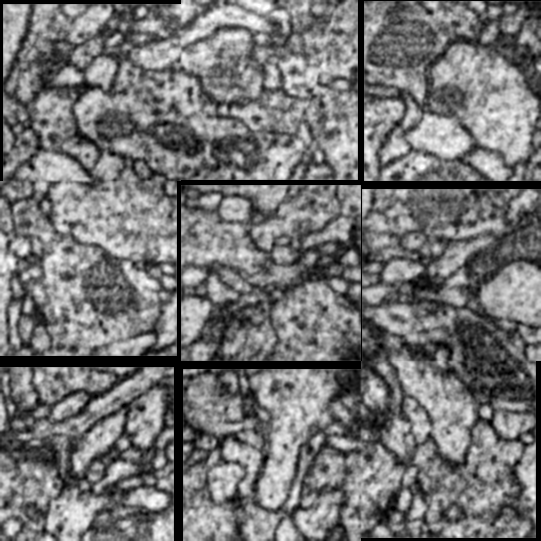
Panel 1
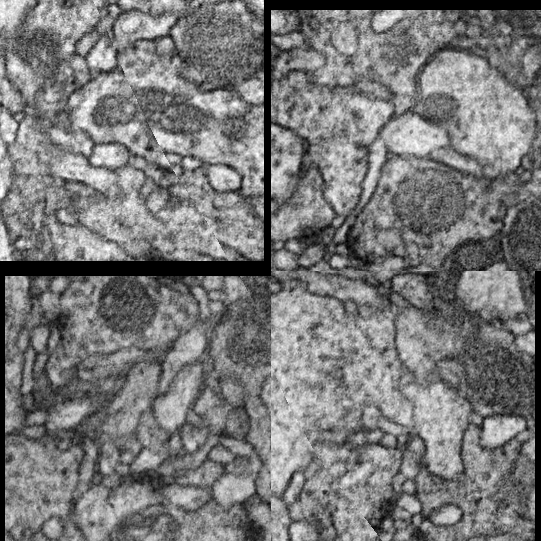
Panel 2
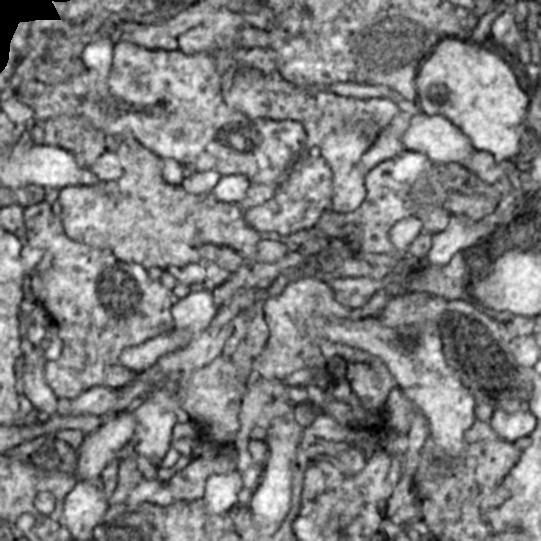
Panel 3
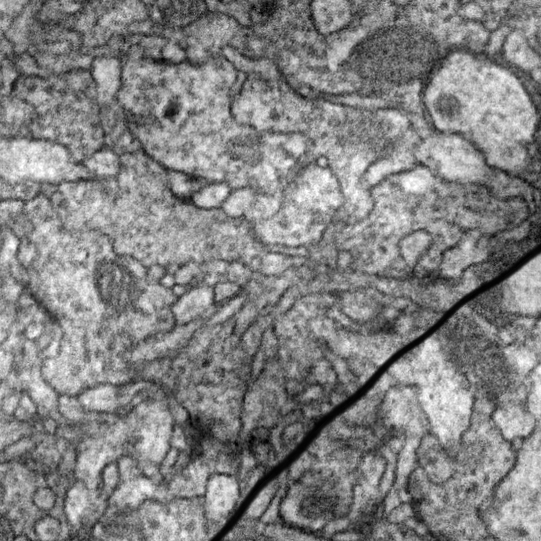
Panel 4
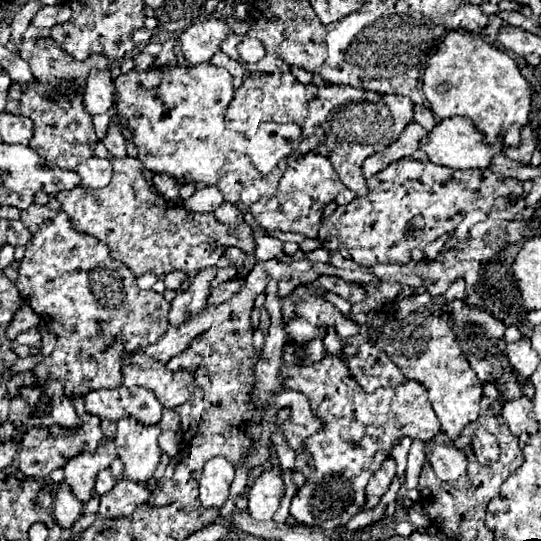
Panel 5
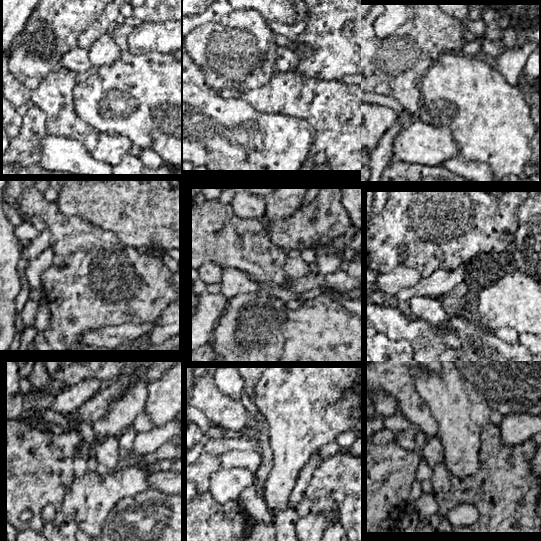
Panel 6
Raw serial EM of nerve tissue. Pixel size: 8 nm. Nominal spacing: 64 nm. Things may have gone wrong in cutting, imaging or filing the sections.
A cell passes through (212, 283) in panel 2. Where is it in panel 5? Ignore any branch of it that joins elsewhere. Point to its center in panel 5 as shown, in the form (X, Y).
(175, 281)

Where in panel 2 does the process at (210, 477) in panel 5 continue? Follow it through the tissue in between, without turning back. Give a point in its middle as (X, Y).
(235, 486)

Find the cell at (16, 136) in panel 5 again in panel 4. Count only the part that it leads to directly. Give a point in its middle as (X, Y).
(15, 112)

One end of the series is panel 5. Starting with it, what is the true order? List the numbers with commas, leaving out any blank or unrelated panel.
5, 4, 3, 1, 6, 2

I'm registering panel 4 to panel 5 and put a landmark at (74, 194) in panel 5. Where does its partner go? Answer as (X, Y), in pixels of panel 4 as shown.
(79, 187)

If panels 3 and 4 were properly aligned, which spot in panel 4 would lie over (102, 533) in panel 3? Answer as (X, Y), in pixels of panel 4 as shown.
(102, 531)

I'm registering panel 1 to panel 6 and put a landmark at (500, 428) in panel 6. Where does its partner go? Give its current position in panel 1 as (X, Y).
(491, 427)

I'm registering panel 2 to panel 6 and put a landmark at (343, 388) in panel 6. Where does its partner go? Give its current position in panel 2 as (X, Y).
(325, 372)

